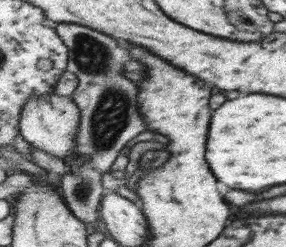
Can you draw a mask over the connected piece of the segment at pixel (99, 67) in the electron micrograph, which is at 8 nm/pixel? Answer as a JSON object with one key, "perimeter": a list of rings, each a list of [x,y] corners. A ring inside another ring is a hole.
{"perimeter":[[[59,23],[57,31],[70,48],[71,62],[67,71],[78,76],[79,86],[72,98],[81,109],[78,145],[71,161],[68,161],[73,171],[61,176],[60,186],[64,201],[74,215],[87,225],[88,230],[98,231],[104,224],[100,212],[106,194],[102,175],[112,169],[122,147],[147,130],[138,103],[141,85],[126,77],[126,64],[132,61],[131,49],[115,37],[77,23]]]}

